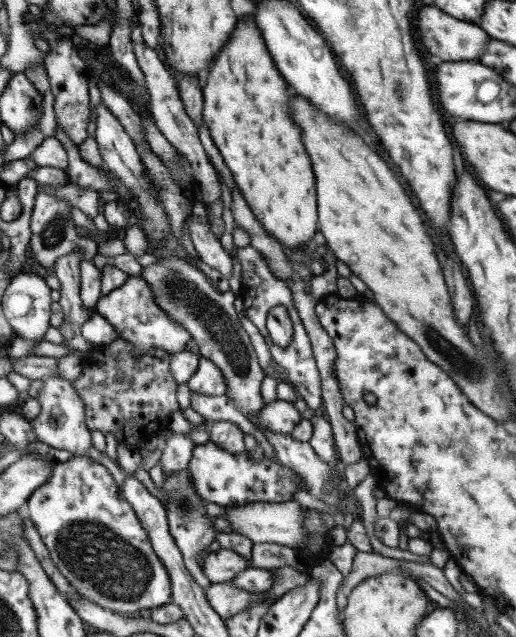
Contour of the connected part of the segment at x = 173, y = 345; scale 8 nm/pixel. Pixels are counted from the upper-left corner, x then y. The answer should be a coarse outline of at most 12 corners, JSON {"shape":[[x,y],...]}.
{"shape":[[140,274],[96,302],[134,356],[193,345]]}

